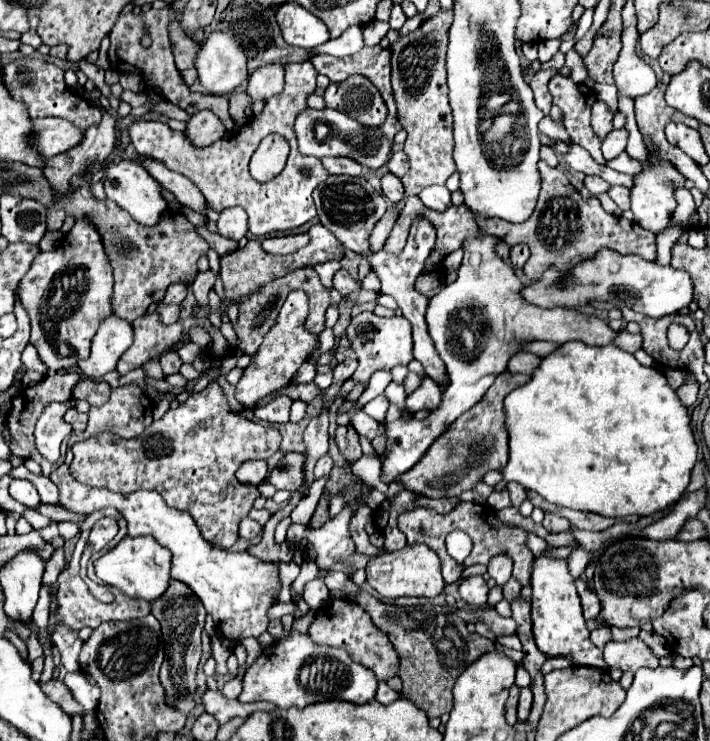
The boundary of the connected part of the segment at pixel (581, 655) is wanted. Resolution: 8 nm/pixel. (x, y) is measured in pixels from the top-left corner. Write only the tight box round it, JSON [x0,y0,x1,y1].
[530,548,606,668]

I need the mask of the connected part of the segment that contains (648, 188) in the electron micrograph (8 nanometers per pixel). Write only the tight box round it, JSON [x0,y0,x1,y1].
[632,138,686,234]

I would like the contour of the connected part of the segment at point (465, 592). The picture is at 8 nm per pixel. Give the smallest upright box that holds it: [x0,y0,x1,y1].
[458,576,488,606]

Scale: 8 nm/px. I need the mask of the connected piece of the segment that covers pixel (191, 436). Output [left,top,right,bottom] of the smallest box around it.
[70,382,280,548]

